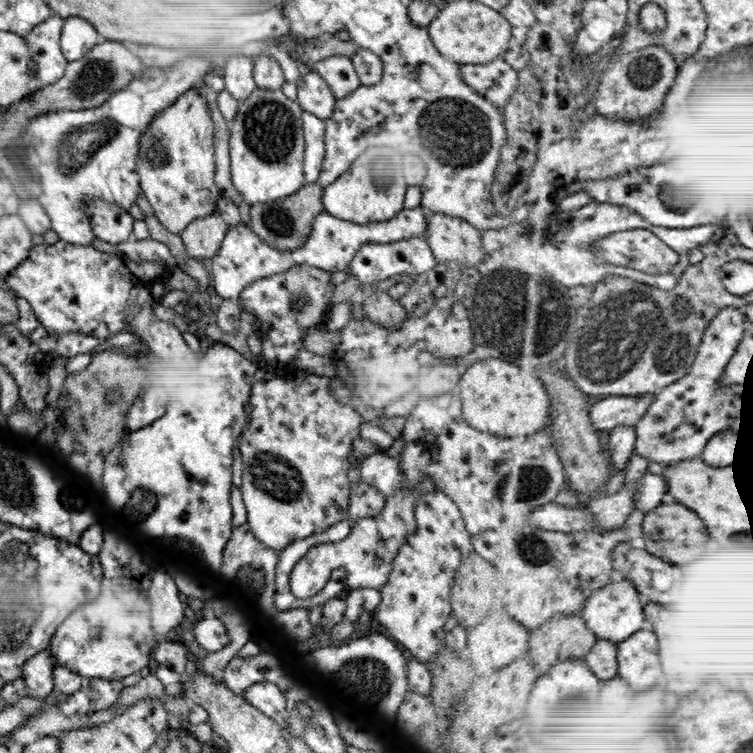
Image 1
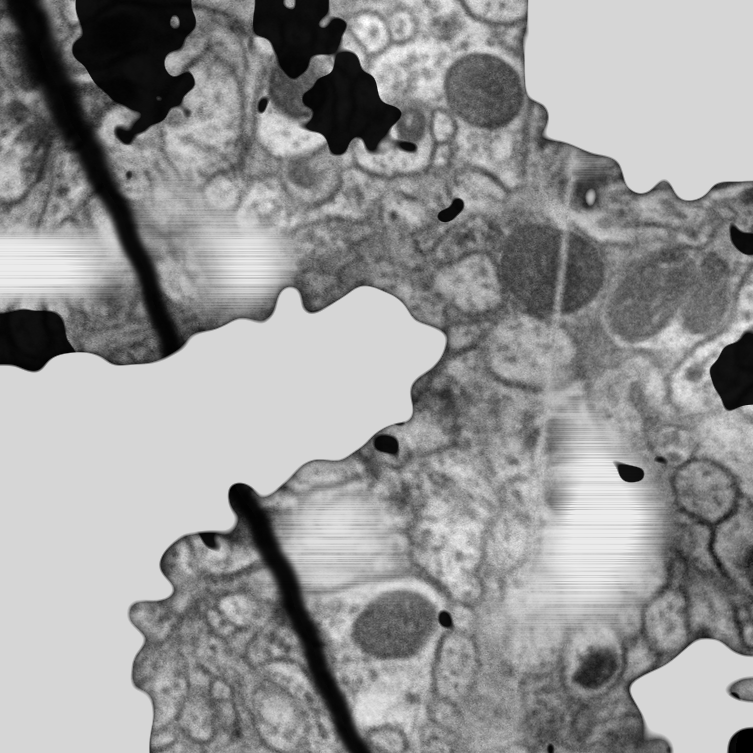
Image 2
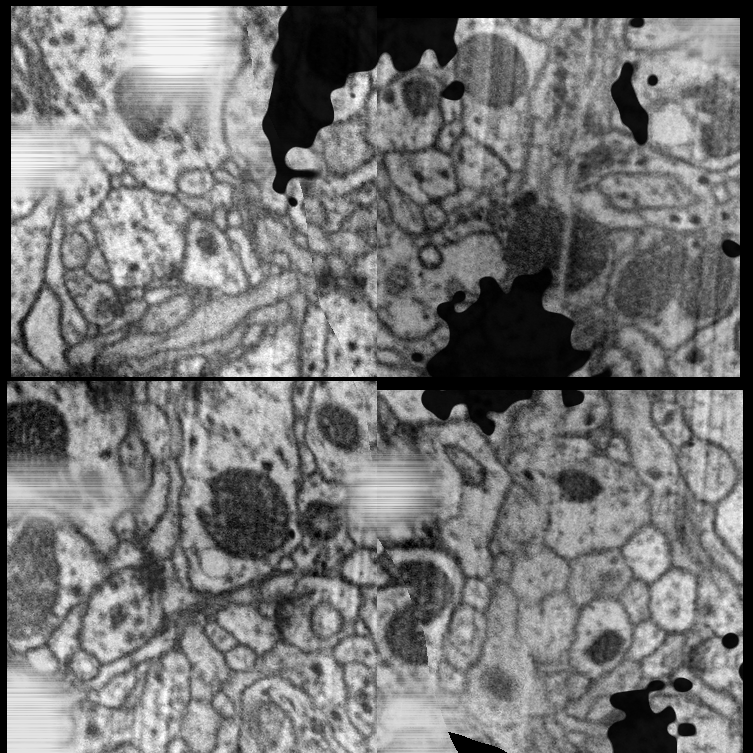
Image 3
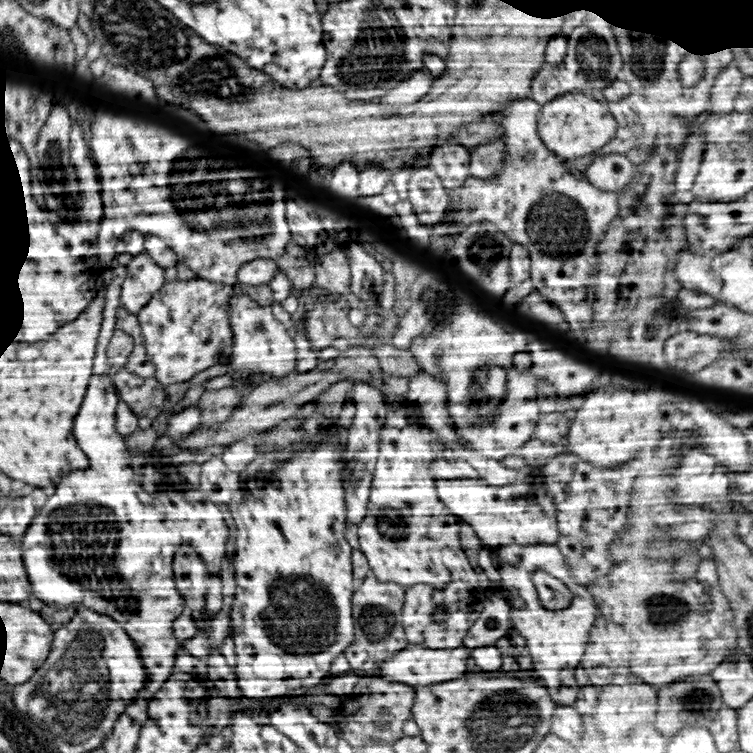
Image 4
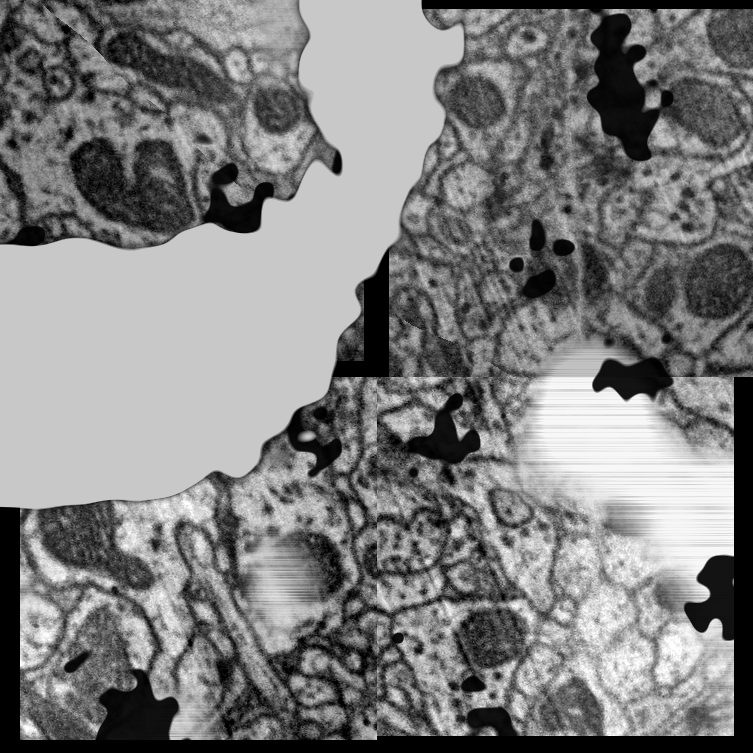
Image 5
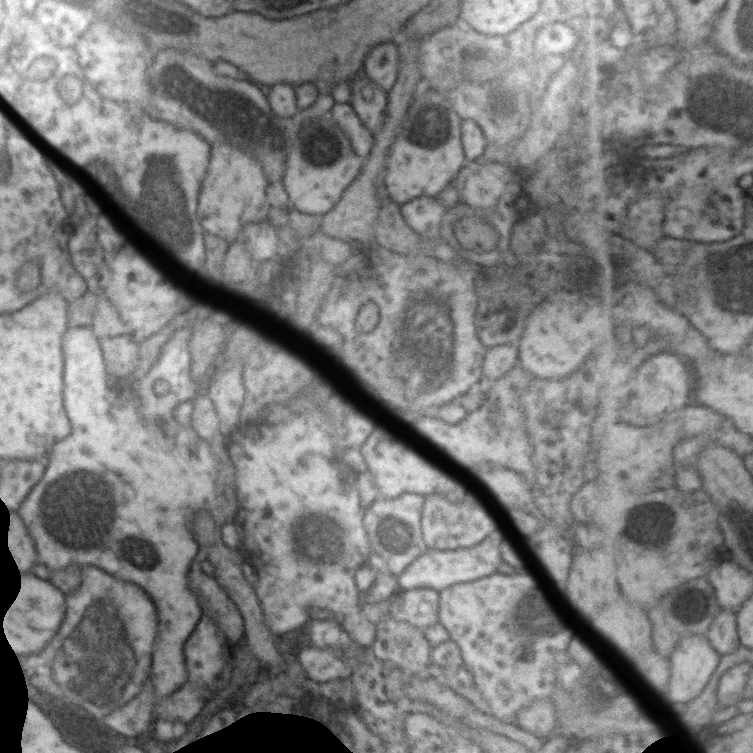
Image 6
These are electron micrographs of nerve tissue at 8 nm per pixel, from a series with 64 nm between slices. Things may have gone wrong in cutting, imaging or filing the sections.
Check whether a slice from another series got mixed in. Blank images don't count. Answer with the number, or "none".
none

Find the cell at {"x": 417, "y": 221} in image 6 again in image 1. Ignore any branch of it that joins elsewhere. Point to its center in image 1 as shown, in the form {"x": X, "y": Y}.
{"x": 372, "y": 263}

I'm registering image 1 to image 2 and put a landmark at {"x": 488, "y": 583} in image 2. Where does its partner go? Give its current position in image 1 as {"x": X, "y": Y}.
{"x": 452, "y": 643}

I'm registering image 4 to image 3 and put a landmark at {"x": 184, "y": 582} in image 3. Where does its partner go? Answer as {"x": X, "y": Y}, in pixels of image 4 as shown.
{"x": 238, "y": 688}

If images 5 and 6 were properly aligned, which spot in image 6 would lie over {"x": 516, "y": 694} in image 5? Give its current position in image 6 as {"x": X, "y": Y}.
{"x": 570, "y": 667}

